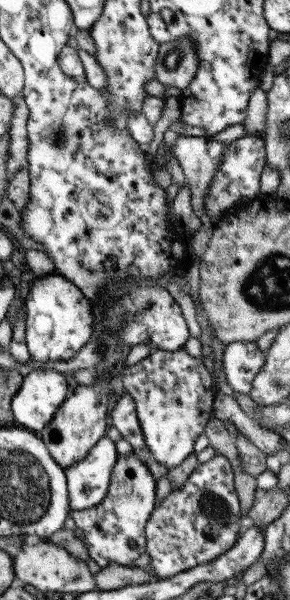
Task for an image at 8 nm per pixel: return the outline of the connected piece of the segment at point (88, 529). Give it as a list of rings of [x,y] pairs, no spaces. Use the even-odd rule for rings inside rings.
[[[136,452],[126,456],[118,456],[112,471],[107,494],[96,507],[76,509],[72,517],[76,527],[82,530],[84,545],[92,560],[100,567],[107,568],[110,564],[132,566],[134,561],[146,551],[145,525],[151,519],[151,513],[157,506],[156,484],[150,469],[138,461]]]

